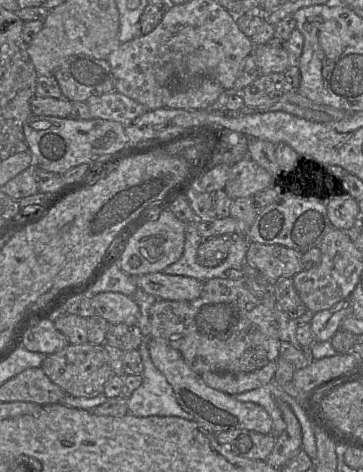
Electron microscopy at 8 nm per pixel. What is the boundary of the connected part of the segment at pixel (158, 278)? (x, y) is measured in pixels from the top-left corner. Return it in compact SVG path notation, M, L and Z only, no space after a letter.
M162 272L131 276L138 288L158 299L169 301L191 301L198 298L204 282L193 277L169 275Z

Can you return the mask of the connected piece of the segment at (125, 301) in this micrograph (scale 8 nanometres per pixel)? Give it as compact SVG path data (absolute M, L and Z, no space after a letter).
M101 292L90 299L95 315L103 317L110 324L137 324L140 310L132 297L120 292Z

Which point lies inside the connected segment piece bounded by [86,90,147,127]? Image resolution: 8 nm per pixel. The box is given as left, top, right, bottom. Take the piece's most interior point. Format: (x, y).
(114, 106)

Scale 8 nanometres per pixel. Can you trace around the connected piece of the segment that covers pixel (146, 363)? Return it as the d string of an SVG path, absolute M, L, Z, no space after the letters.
M143 339L138 350L143 362L143 381L128 398L129 413L134 416L177 416L193 420L193 416L184 411L176 400L172 386L151 360L148 341Z

